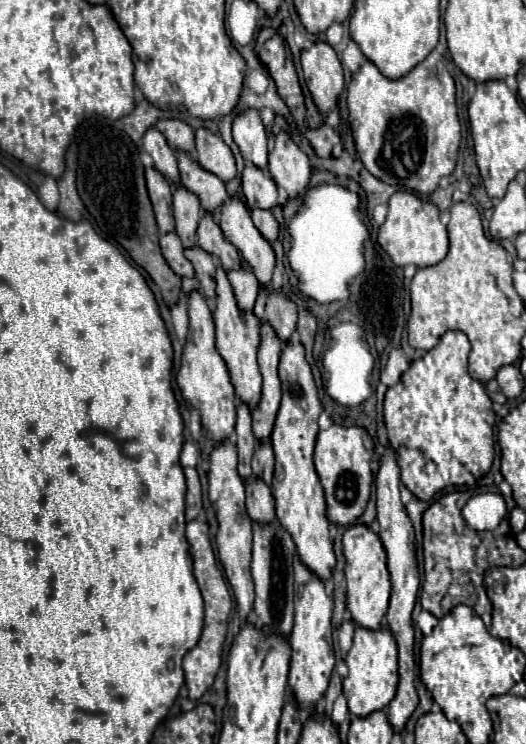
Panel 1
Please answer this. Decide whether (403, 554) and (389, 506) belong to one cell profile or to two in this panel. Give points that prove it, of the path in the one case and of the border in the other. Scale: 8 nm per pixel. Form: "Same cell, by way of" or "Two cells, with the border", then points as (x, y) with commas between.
Same cell, by way of (401, 529)

